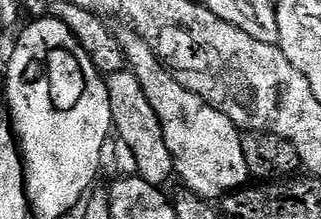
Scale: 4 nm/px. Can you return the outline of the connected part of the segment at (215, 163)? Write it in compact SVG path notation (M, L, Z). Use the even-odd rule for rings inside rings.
M123 30L117 36L124 51L126 66L135 74L137 81L141 81L141 89L145 89L145 97L149 97L149 105L153 105L157 121L161 121L165 145L169 145L178 179L184 182L182 184L188 190L212 201L220 200L229 192L244 186L250 174L240 128L223 111L209 105L197 93L185 89L185 85L175 79L174 74L137 32Z

